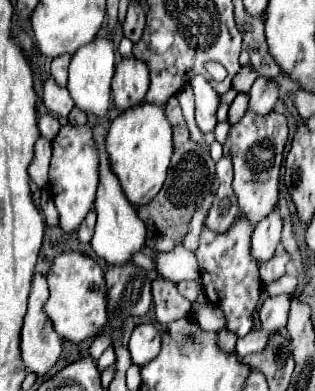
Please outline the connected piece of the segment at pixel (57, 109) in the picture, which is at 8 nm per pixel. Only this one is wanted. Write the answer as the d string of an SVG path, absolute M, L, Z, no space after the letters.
M52 76L44 82L42 90L44 90L44 106L48 108L48 112L52 116L58 118L58 116L68 116L70 114L70 110L74 108L72 96L70 96L70 92L66 88L60 88L52 80Z

